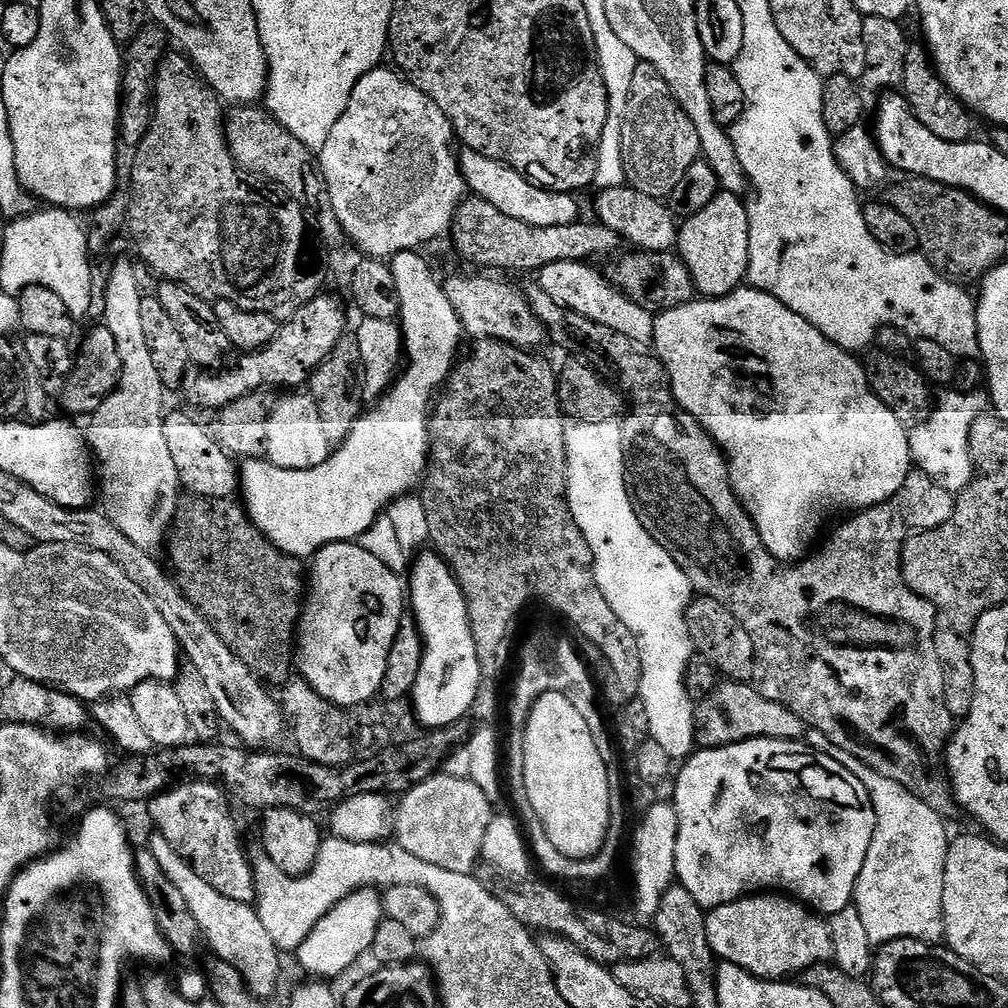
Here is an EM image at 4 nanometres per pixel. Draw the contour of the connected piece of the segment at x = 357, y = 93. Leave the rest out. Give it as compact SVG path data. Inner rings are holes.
M389 68L370 70L354 86L342 118L334 122L334 130L330 130L330 138L326 138L326 146L318 154L318 171L328 193L328 203L345 237L353 240L368 258L391 258L400 252L423 249L423 244L451 229L456 208L466 196L458 152L452 149L451 122L407 76Z

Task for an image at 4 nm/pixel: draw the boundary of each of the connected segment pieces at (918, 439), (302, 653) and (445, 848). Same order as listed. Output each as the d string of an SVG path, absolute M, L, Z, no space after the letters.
M955 390L941 392L944 393L938 396L931 411L908 432L908 446L912 451L913 465L919 471L930 474L930 478L934 478L938 486L946 486L946 490L958 494L974 479L972 458L968 455L968 431L982 415L983 408L980 407L986 404L986 400L980 394Z
M358 542L328 544L316 553L310 564L310 575L306 580L306 599L302 605L300 623L296 626L294 664L299 675L303 676L306 682L310 682L310 686L314 686L314 690L318 690L318 694L322 694L322 698L334 702L345 710L358 708L361 704L377 699L376 696L382 686L382 678L386 674L386 658L390 658L390 646L394 646L394 634L398 634L400 620L406 615L406 588L405 585L404 588L400 585L400 580L401 577L397 573L389 570L382 562L378 562L378 558L374 558L374 554L367 552Z
M439 772L427 779L426 782L416 784L401 795L398 810L394 812L392 828L396 842L404 850L419 858L422 862L429 862L432 866L439 866L442 870L453 871L454 874L473 873L472 866L481 859L484 849L486 826L494 815L493 803L483 794L482 788L470 778L456 778L445 772Z

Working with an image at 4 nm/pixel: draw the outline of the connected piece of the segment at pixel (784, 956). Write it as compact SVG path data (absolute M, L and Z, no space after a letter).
M753 894L711 909L707 913L705 933L716 958L725 964L733 964L761 980L784 980L795 974L803 974L810 966L832 960L830 930L823 915L784 894Z

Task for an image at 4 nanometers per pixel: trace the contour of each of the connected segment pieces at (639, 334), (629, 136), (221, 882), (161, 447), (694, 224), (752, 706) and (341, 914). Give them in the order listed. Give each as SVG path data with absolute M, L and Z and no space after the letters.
M578 260L554 262L540 269L538 283L540 288L546 290L546 294L550 294L550 298L554 298L554 302L558 302L563 308L577 312L582 318L618 334L626 334L626 338L641 346L647 345L652 340L656 325L653 313L642 310L642 306L622 295L601 273L599 276L592 268L595 267L591 263Z
M637 63L634 78L630 82L630 98L626 102L626 110L619 117L620 149L622 150L622 166L627 187L638 190L642 194L650 194L650 198L664 200L678 186L682 174L690 170L700 159L700 139L698 130L694 130L694 122L682 110L682 106L674 98L670 86L658 74L652 64Z
M195 778L180 783L184 784L177 788L169 787L147 801L148 812L156 823L155 831L164 836L172 849L189 861L195 872L206 878L206 882L210 882L210 886L214 886L218 894L234 898L234 902L255 905L253 861L250 856L248 860L240 828L228 809L230 800L224 788L219 783Z
M120 260L111 265L108 273L108 285L105 294L105 312L102 323L114 334L117 343L120 366L118 379L112 393L102 401L98 410L92 413L87 421L86 439L98 469L98 496L104 499L102 511L105 516L134 542L141 550L153 554L165 547L168 529L176 517L176 505L182 499L182 489L178 470L174 470L174 461L170 458L170 450L166 447L166 438L162 438L162 426L166 415L164 395L166 389L162 378L158 378L158 369L150 359L150 349L146 347L146 333L142 330L142 291L140 280L128 260Z
M721 191L698 214L678 228L678 255L687 266L702 297L729 296L745 283L750 262L750 226L745 201L735 192Z
M720 682L716 689L699 701L696 713L698 725L694 739L701 749L725 748L731 744L741 744L747 740L799 740L806 736L806 726L794 710L770 702L761 692L748 682Z
M359 888L357 892L351 892L338 906L334 906L310 930L306 942L298 949L300 964L312 978L332 978L328 976L340 976L360 955L367 953L374 942L374 934L378 934L380 921L385 919L384 901L381 893L373 888Z

